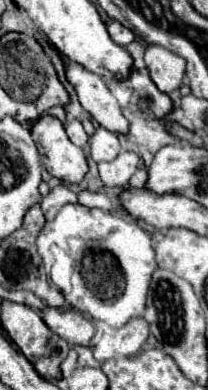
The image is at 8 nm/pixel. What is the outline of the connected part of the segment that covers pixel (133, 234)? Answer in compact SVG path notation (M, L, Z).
M79 203L63 205L53 221L47 221L37 235L37 251L47 275L55 263L67 263L61 293L79 313L121 327L129 317L141 317L149 281L157 269L151 237L135 223L111 215L109 211L89 209Z

